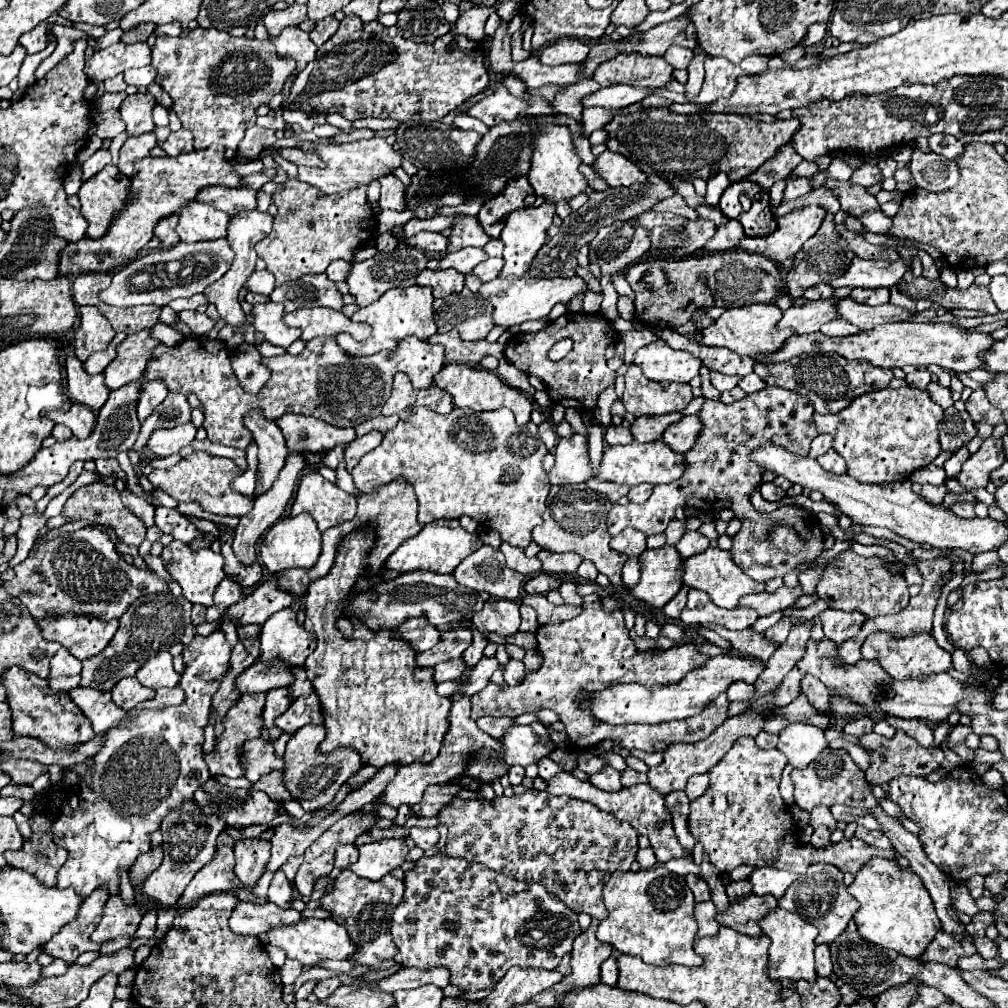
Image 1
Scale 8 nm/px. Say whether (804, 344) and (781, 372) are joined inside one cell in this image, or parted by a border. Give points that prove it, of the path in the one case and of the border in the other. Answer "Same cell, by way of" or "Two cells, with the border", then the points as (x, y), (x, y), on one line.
Two cells, with the border (755, 363), (776, 364), (789, 361), (797, 356), (838, 354), (849, 360), (870, 362), (873, 366), (881, 367)

